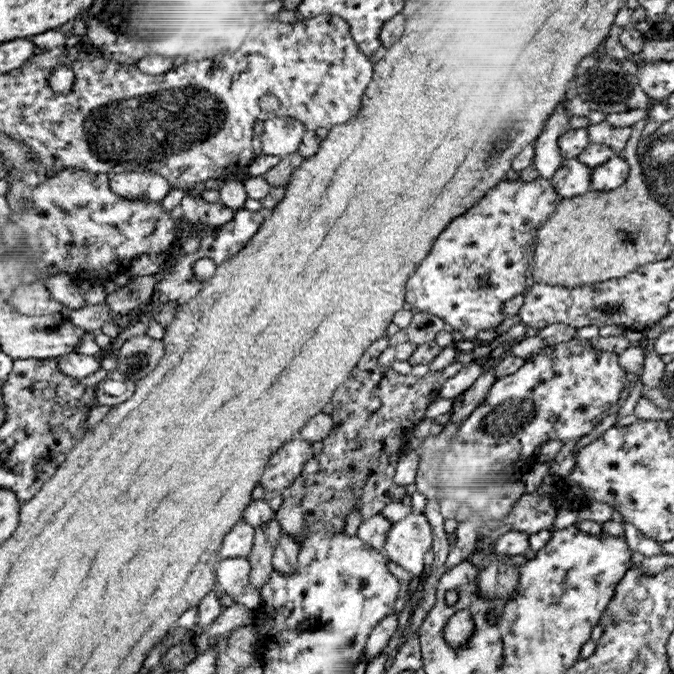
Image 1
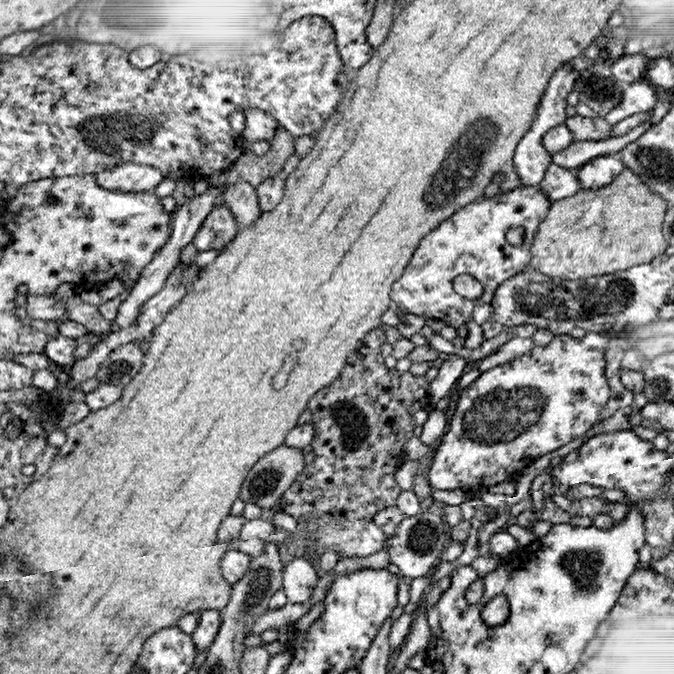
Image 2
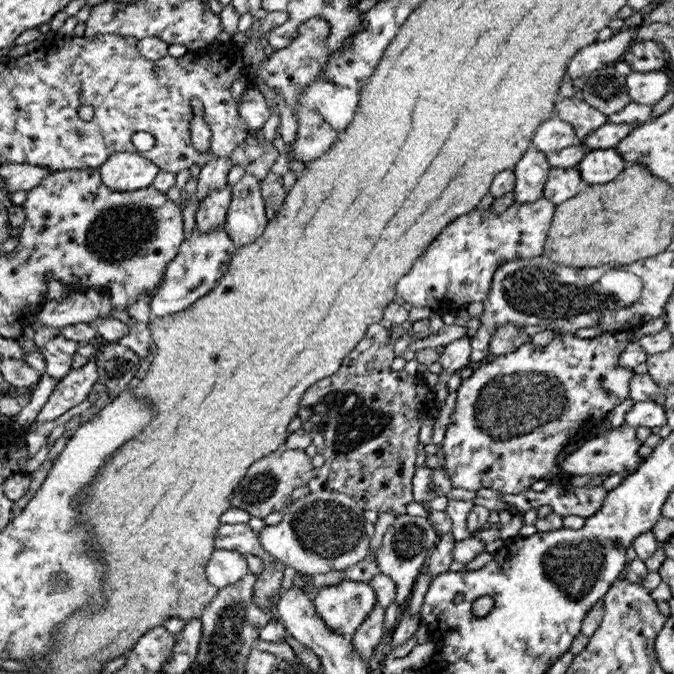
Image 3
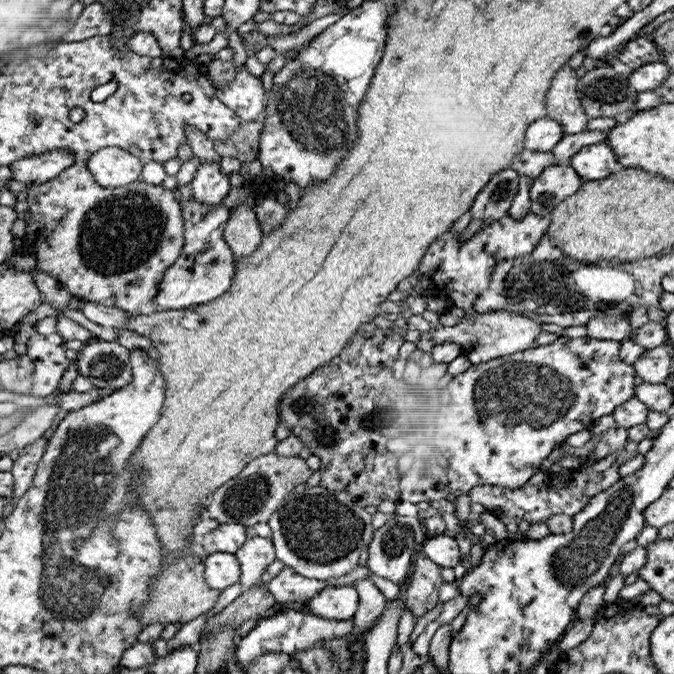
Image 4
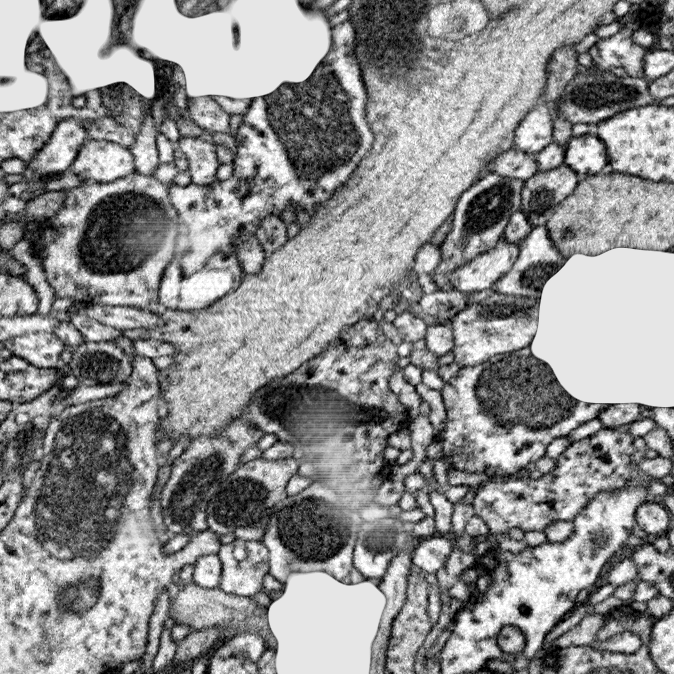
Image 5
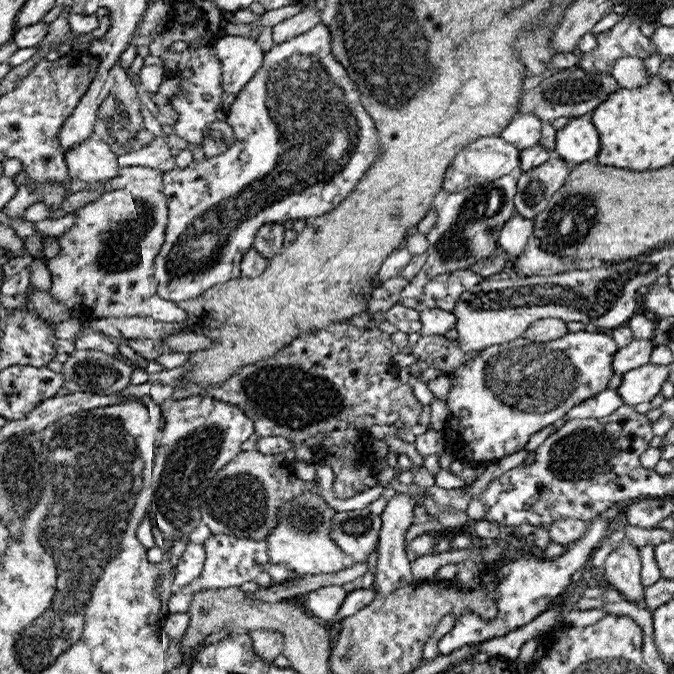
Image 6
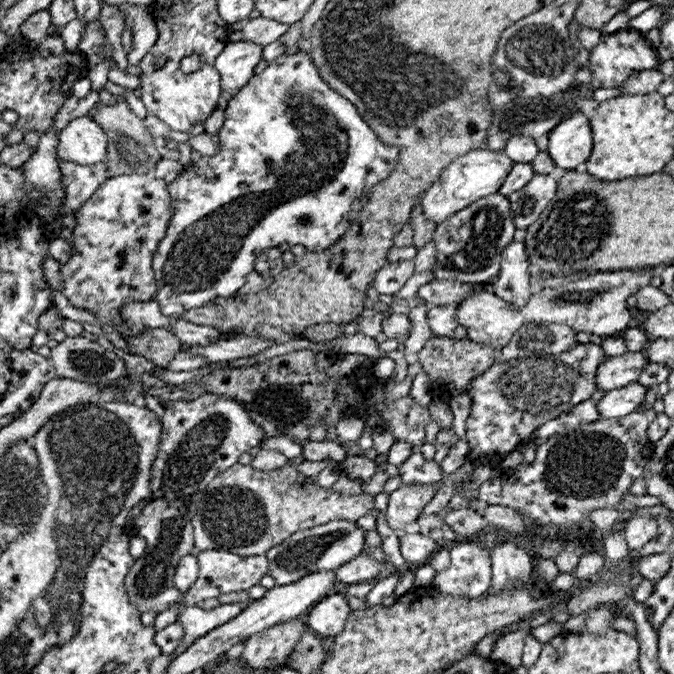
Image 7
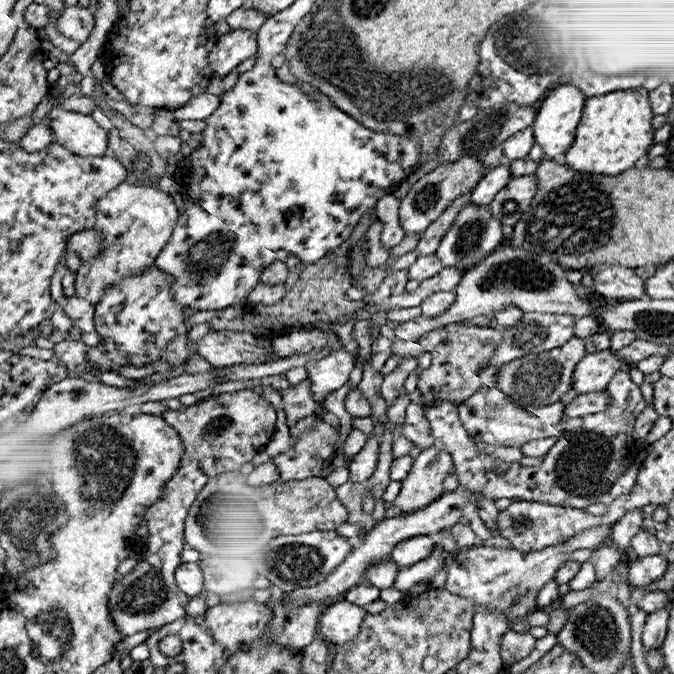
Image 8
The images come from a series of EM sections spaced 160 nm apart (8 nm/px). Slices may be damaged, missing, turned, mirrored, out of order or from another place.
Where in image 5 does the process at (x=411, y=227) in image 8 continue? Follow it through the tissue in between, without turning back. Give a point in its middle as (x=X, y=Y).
(x=515, y=164)

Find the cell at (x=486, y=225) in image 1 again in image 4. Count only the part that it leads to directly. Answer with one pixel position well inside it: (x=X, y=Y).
(x=450, y=265)

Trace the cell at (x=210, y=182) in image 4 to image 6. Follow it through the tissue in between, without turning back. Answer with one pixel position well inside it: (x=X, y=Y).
(x=194, y=19)

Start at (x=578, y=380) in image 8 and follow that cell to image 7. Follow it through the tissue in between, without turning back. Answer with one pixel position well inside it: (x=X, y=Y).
(x=615, y=373)

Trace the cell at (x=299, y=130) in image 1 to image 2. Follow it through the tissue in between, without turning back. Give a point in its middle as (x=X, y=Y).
(x=260, y=127)

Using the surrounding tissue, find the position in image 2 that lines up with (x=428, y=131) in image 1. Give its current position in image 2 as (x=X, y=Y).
(x=419, y=133)

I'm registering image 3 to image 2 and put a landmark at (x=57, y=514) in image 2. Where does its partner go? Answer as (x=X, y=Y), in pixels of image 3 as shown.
(x=66, y=512)

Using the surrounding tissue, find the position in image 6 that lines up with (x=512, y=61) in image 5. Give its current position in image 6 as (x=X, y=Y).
(x=511, y=51)

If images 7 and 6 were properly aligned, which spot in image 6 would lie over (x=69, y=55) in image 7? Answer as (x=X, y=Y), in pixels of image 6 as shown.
(x=70, y=65)

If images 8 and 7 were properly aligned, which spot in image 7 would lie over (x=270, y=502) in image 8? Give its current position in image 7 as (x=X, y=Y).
(x=264, y=497)

